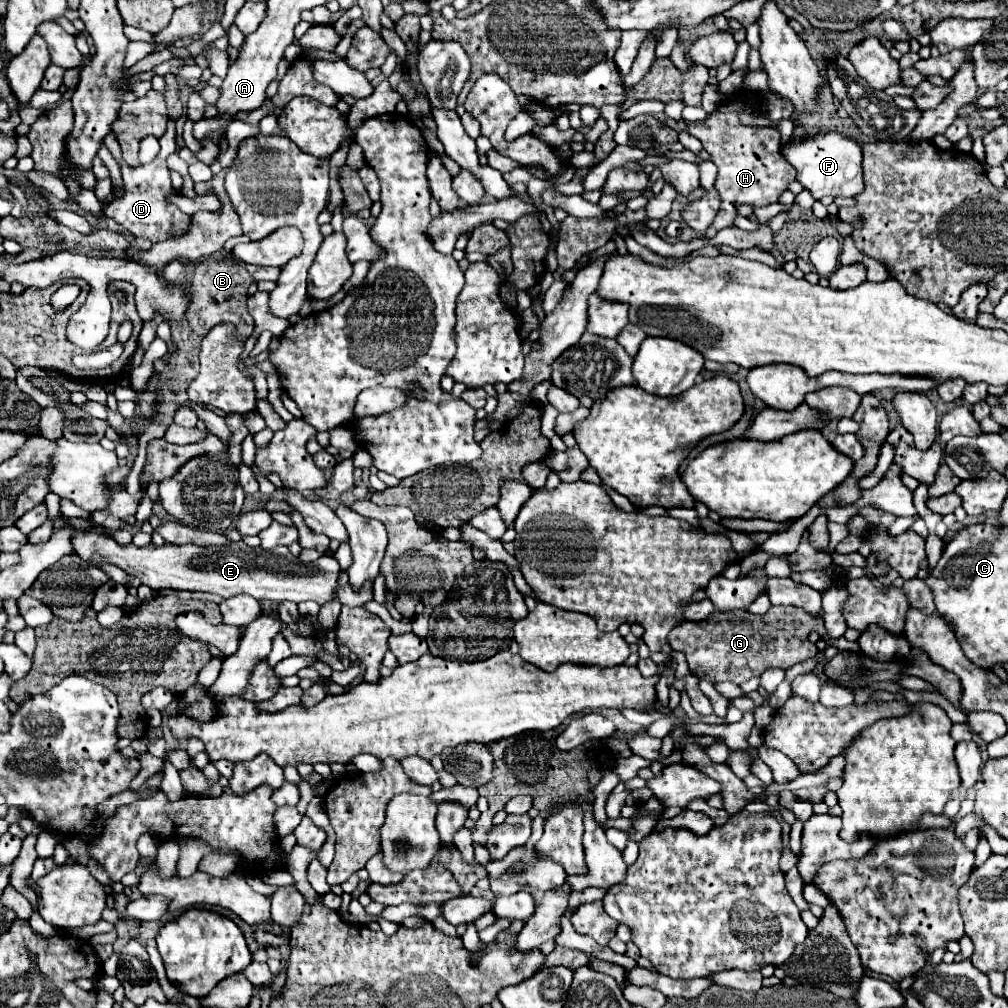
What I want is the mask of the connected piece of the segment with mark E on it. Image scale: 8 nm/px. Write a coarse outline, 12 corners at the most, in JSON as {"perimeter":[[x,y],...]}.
{"perimeter":[[76,533],[74,553],[144,585],[220,597],[316,601],[338,589],[334,557],[288,547],[118,545]]}

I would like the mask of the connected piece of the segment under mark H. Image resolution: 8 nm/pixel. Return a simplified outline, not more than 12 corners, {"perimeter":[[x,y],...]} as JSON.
{"perimeter":[[740,91],[704,121],[656,115],[702,141],[718,167],[714,231],[740,205],[776,203],[796,179],[780,131],[748,127],[754,93]]}

